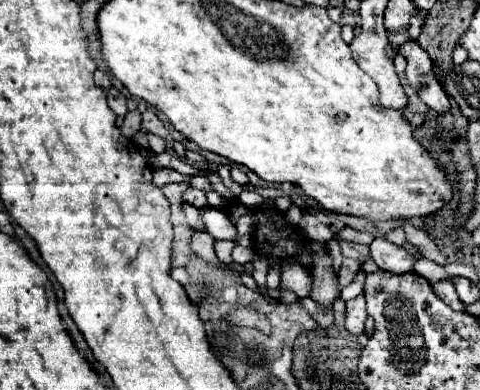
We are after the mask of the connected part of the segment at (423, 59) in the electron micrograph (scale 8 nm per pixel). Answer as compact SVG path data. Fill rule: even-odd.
M409 41L399 47L399 53L407 59L407 79L417 89L419 97L437 113L447 113L451 109L447 93L441 89L433 75L433 61L425 49L415 41Z

